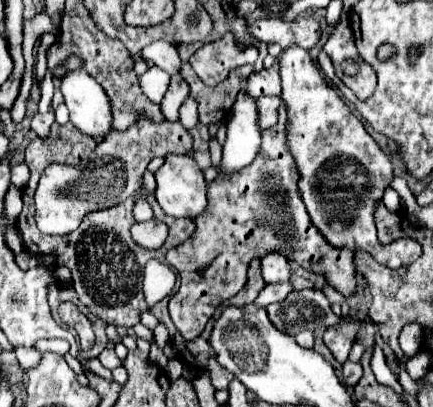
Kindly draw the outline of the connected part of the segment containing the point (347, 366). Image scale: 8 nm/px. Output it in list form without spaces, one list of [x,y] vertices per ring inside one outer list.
[[[346,361],[342,365],[342,373],[344,373],[344,383],[348,387],[354,387],[358,383],[358,379],[362,377],[362,365],[360,363],[352,363],[352,361]]]

